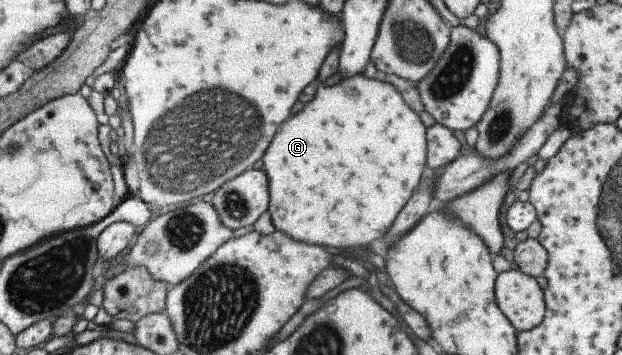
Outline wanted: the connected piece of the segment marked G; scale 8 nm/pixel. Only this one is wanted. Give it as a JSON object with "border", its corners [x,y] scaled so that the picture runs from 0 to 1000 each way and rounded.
{"border":[[[582,208],[551,223],[535,242],[513,242],[506,276],[487,299],[487,310],[452,349],[432,414],[423,434],[423,479],[431,515],[431,586],[441,651],[450,651],[471,679],[514,699],[588,699],[603,673],[614,670],[632,634],[638,603],[650,586],[664,535],[672,524],[675,504],[686,485],[685,470],[685,361],[677,349],[670,318],[661,313],[645,279],[638,254],[624,234],[606,223],[595,225]]]}

